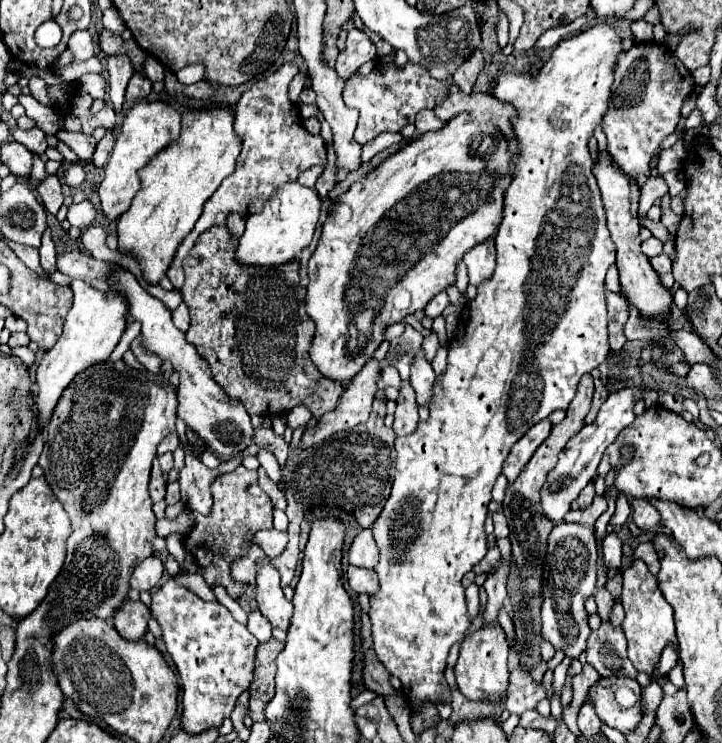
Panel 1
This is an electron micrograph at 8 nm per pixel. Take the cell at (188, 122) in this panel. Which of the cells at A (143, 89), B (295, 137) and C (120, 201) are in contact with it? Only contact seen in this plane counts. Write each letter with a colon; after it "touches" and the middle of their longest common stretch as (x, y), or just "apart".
A: apart
B: touches (213, 192)
C: touches (144, 166)

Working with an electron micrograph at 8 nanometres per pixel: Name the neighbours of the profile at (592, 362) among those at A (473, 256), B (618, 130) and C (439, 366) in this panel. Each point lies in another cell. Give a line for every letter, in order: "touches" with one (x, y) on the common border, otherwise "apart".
A: touches (495, 262)
B: touches (611, 86)
C: touches (446, 363)

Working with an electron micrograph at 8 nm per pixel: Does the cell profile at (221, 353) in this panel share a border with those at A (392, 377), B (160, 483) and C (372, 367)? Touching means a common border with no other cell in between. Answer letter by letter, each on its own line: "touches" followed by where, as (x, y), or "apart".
A: apart
B: apart
C: touches (336, 403)

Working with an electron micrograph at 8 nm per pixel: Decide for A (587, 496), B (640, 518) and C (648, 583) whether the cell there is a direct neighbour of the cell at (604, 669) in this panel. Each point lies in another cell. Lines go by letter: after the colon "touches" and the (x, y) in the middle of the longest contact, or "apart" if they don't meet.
A: apart
B: apart
C: touches (627, 649)

